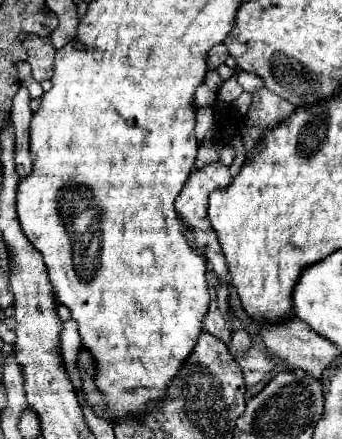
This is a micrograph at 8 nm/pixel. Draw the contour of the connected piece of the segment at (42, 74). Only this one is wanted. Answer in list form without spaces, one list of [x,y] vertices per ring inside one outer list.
[[[29,35],[23,41],[25,49],[27,49],[27,63],[33,69],[33,77],[35,81],[45,81],[51,79],[53,75],[53,57],[55,57],[55,49],[49,41],[49,37],[37,37],[37,35]]]

